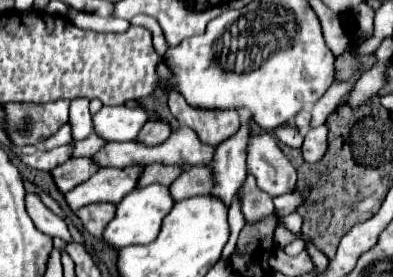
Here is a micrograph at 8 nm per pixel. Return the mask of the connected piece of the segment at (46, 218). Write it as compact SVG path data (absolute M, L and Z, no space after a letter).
M26 194L26 210L28 210L28 216L32 218L34 226L36 226L40 232L44 232L44 234L48 234L48 236L52 236L52 238L58 236L58 238L62 238L62 240L68 242L68 244L72 242L72 236L70 236L70 232L68 232L64 220L58 218L56 214L52 214L52 212L40 202L38 196Z

